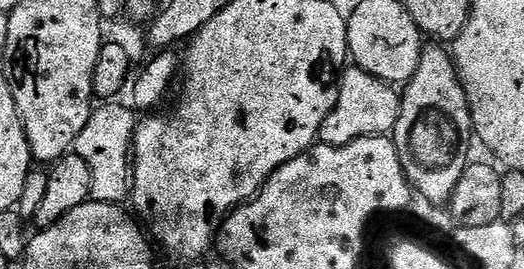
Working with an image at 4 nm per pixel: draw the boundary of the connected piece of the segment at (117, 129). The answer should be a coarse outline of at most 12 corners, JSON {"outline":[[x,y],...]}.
{"outline":[[108,101],[78,133],[92,199],[130,195],[131,106]]}

